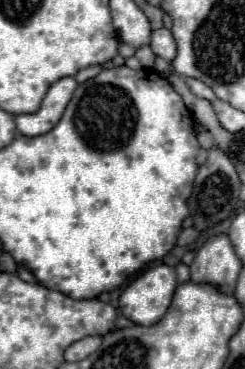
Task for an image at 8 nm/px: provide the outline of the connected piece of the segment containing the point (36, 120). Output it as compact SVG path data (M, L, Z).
M66 76L66 78L60 78L58 82L54 82L50 86L50 90L46 92L38 112L16 116L18 132L24 136L40 136L40 134L46 134L48 130L52 130L58 124L58 120L62 118L64 108L70 102L76 86L78 86L78 82L72 76Z

